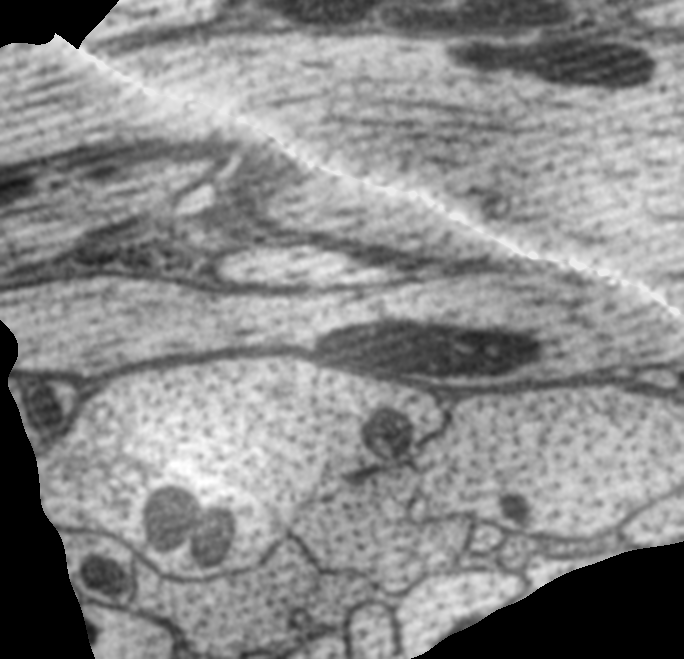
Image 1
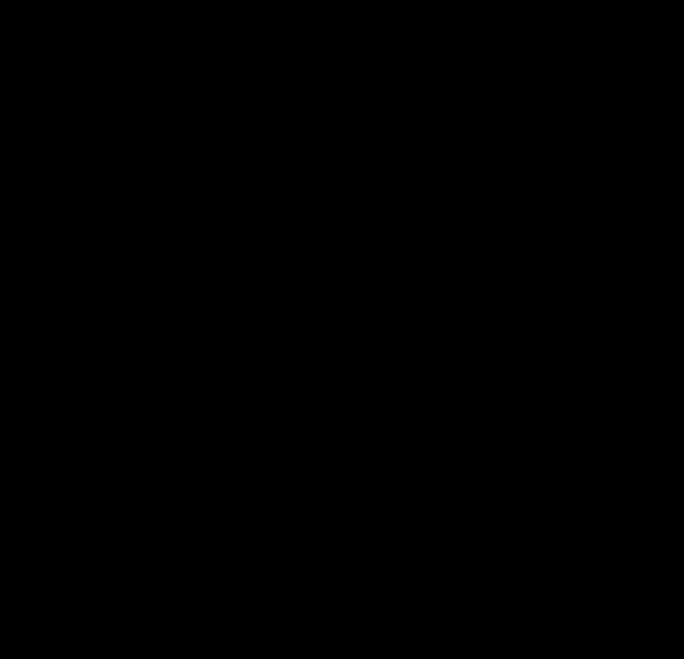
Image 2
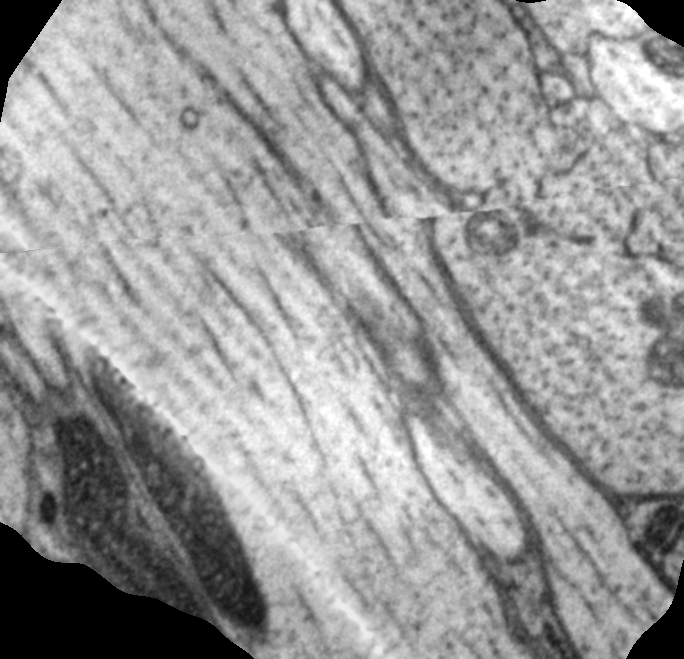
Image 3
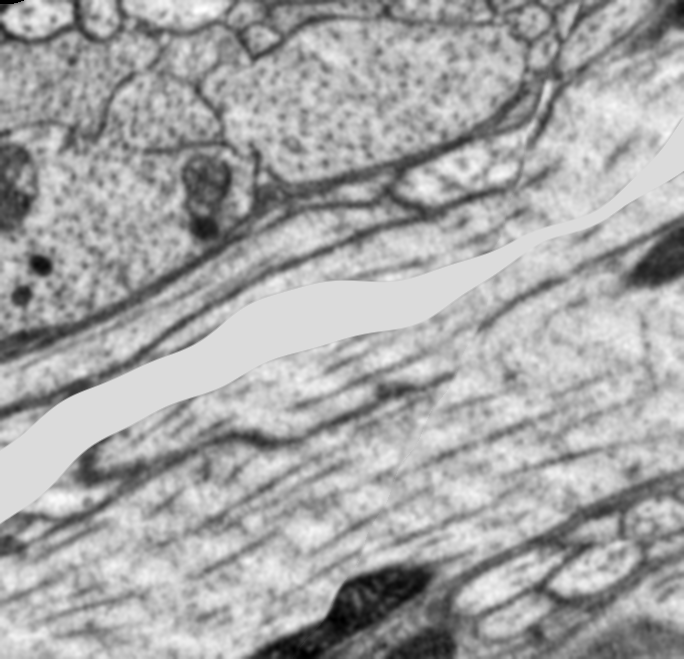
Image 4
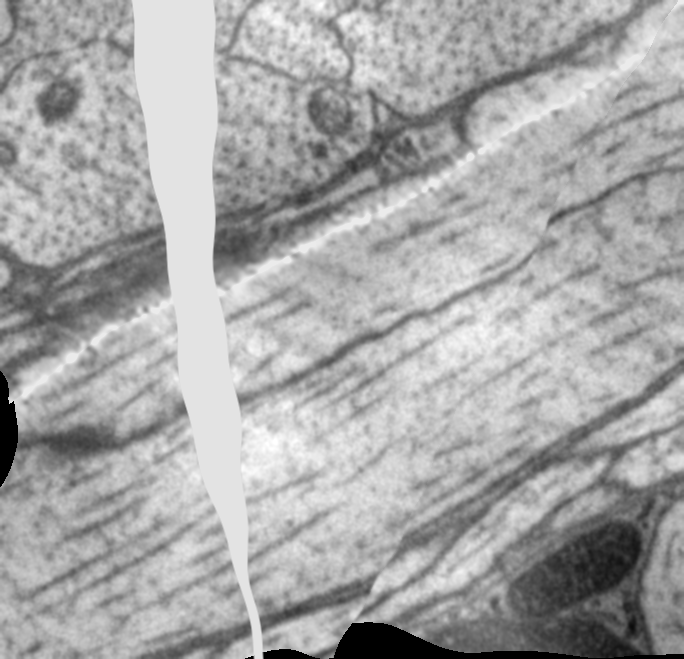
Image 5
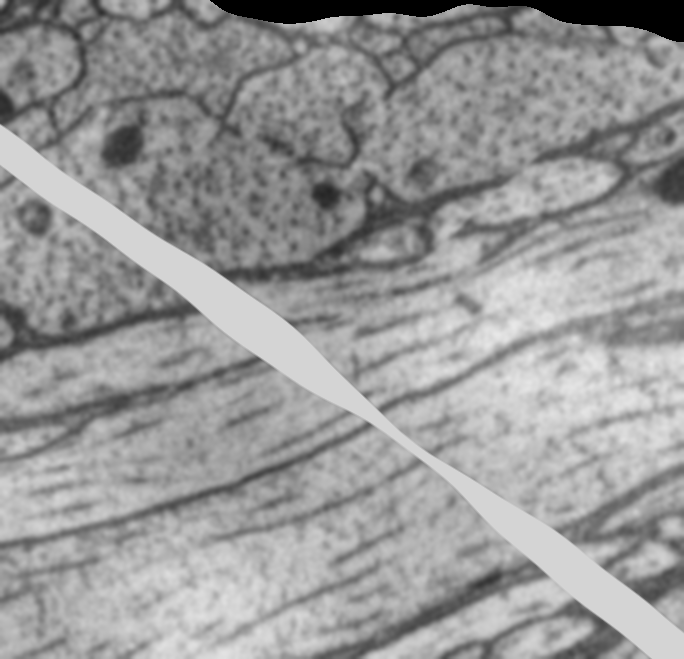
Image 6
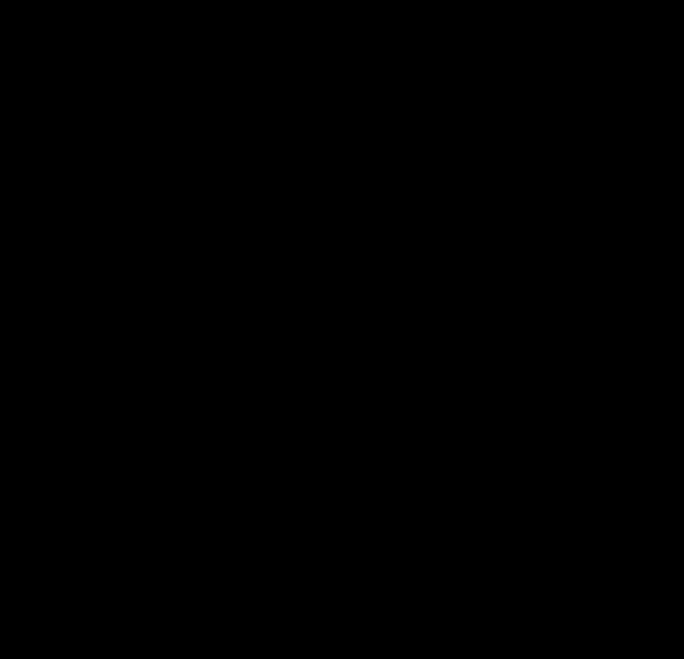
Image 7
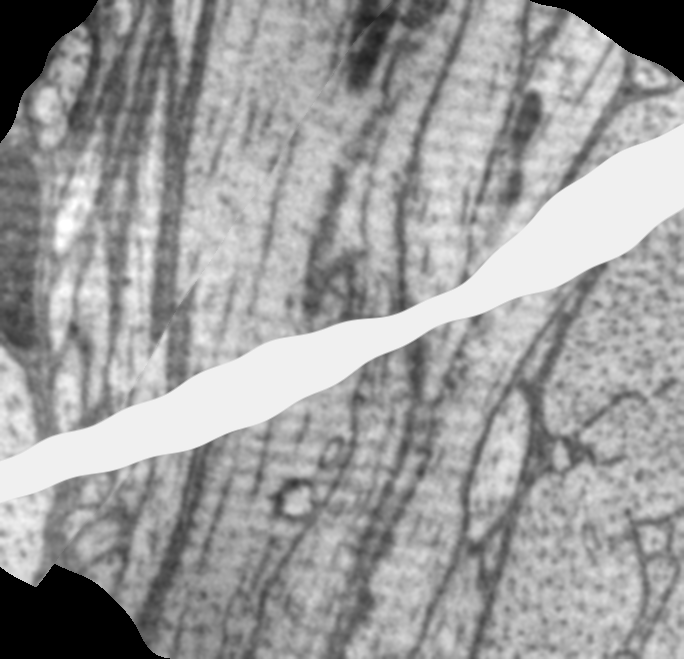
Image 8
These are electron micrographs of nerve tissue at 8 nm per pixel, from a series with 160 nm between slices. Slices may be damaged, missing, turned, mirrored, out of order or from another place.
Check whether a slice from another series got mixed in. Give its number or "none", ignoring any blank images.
none

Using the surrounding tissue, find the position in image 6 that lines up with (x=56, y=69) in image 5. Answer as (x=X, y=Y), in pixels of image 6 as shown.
(x=116, y=118)

